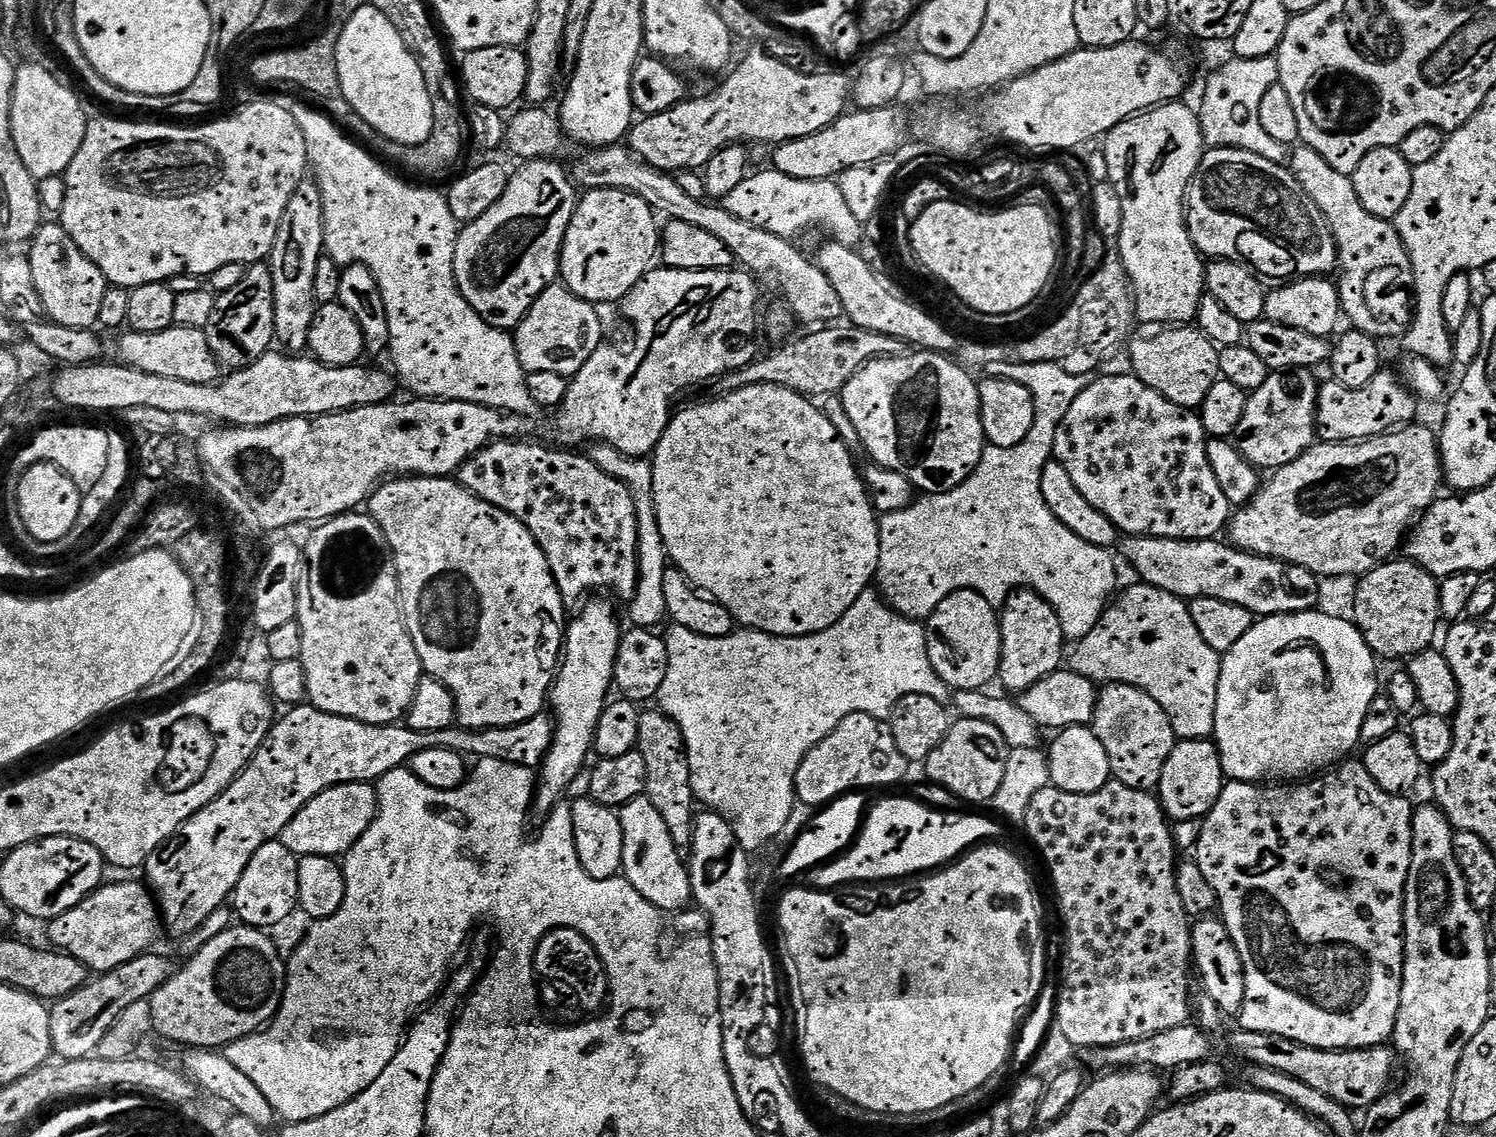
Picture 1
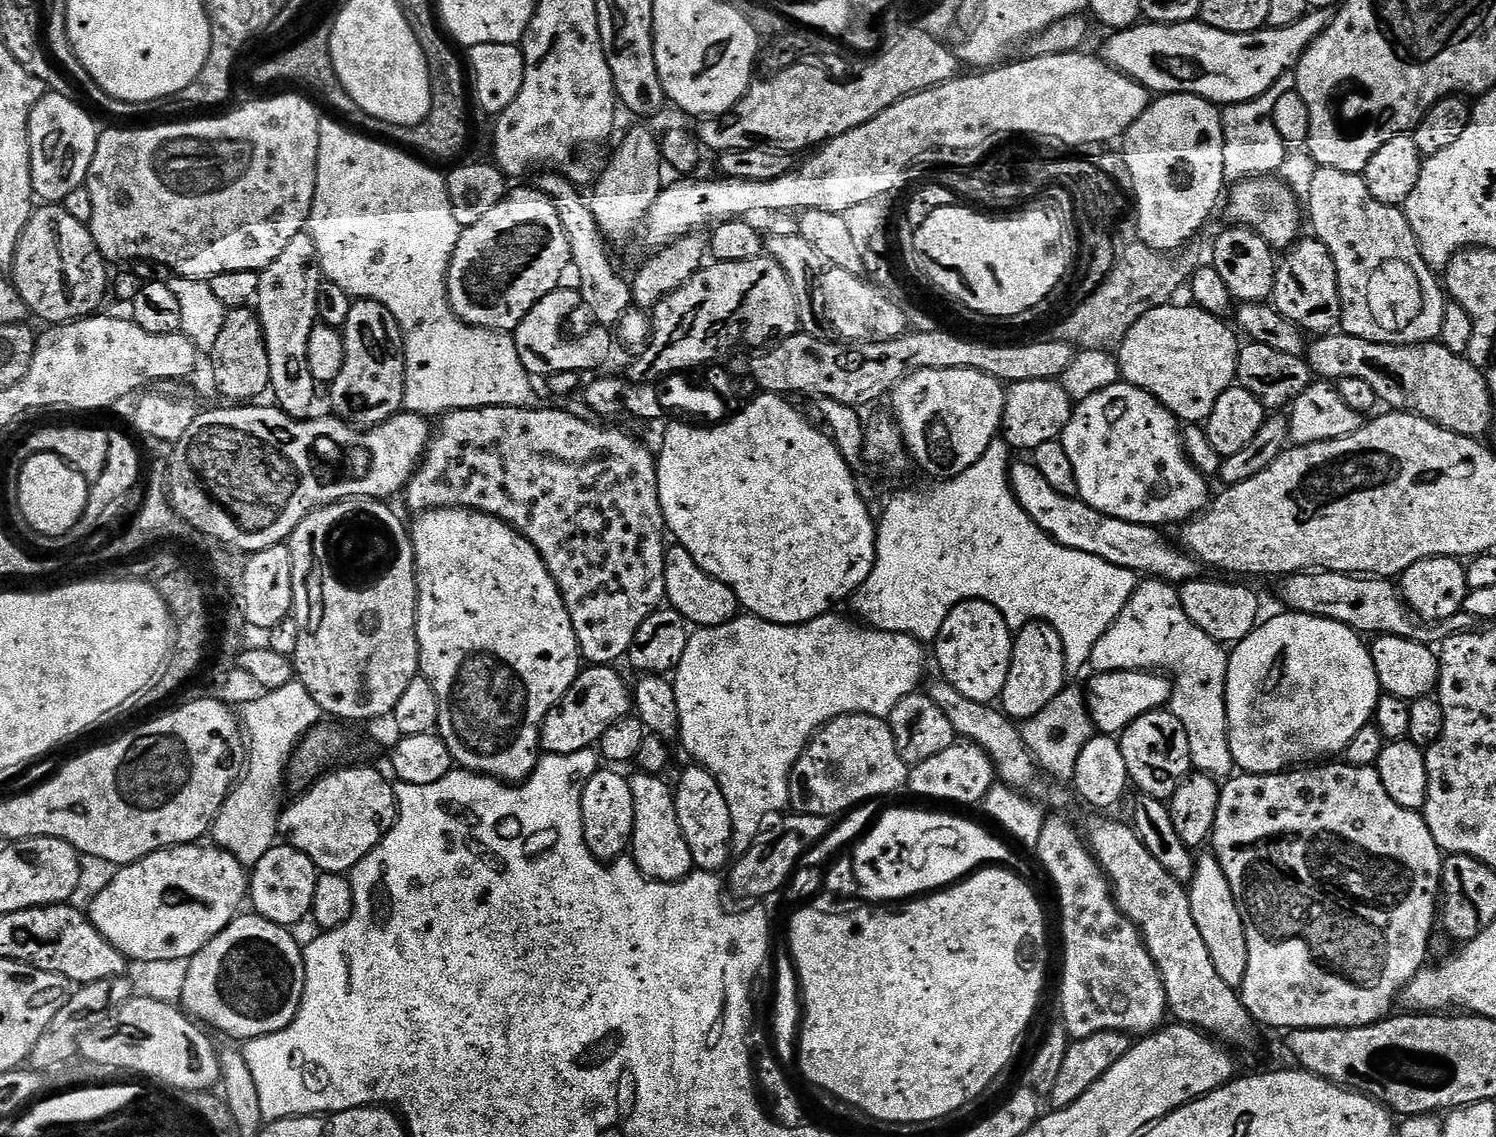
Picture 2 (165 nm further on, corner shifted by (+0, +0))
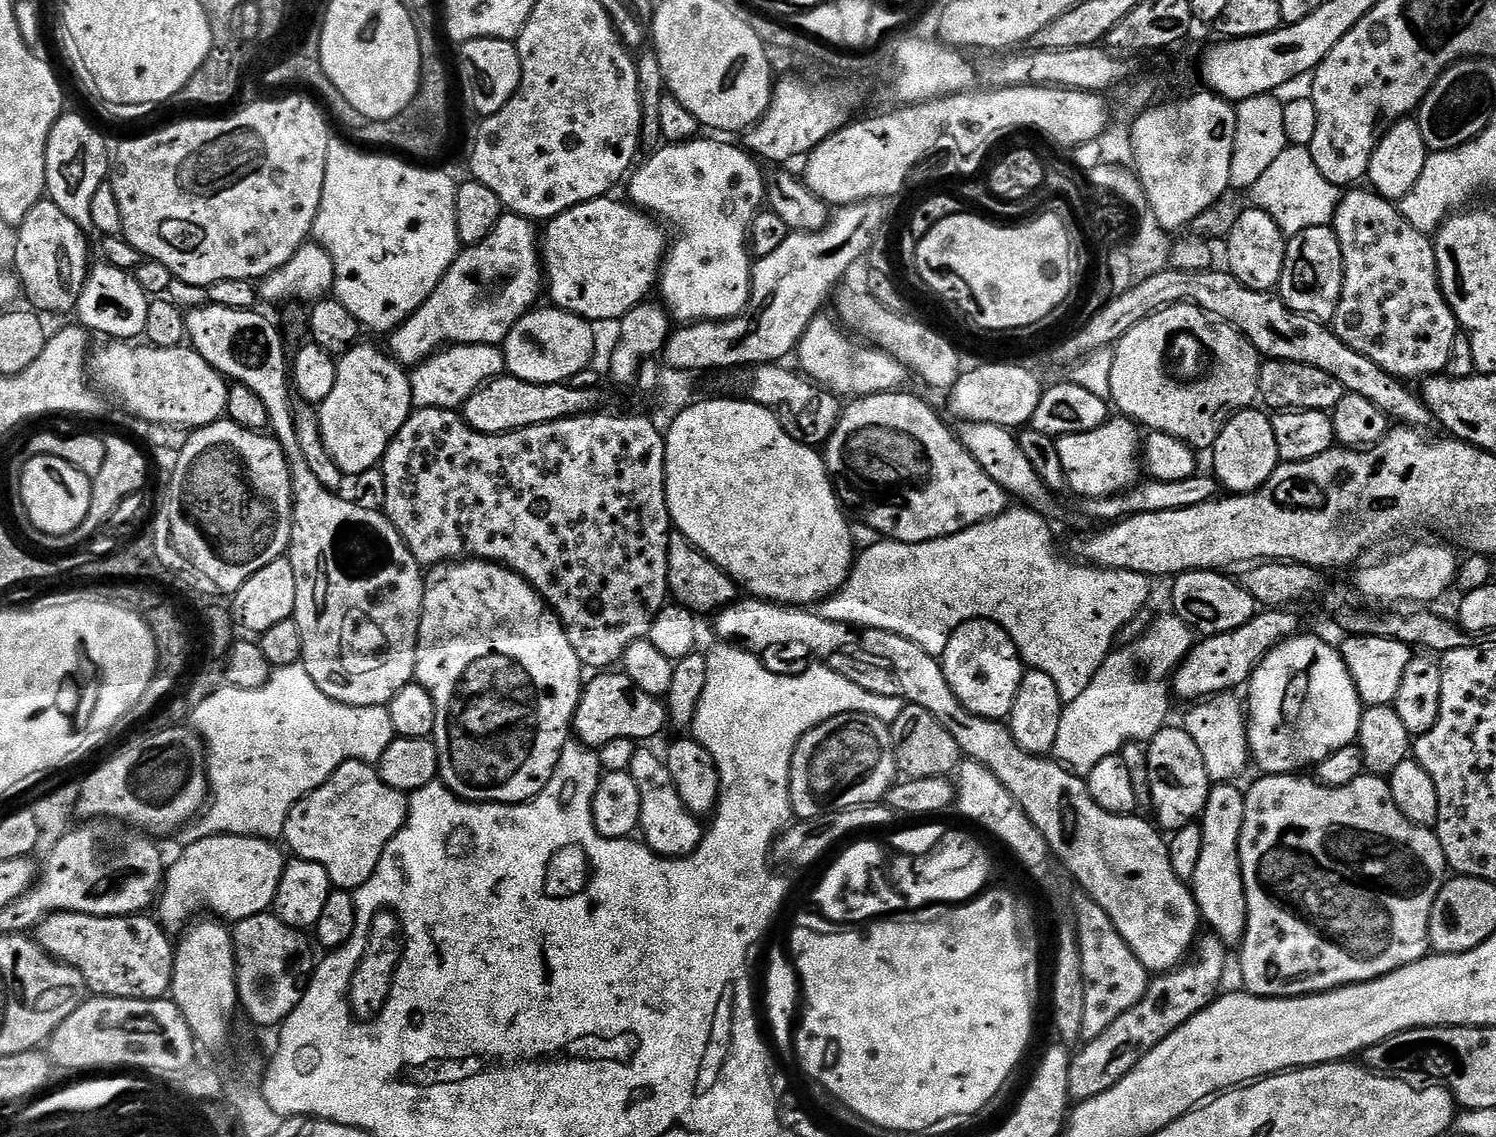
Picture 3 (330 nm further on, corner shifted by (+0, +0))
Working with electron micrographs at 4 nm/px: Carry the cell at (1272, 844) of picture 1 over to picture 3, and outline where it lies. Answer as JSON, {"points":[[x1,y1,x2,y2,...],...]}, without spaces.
{"points":[[1264,774,1259,777,1261,780,1254,781,1244,792,1244,817,1242,818,1242,826,1240,827,1240,877,1244,879,1244,897,1246,898,1246,906,1248,907,1248,929,1244,931,1244,939,1239,945,1238,951,1240,951,1240,976,1244,979,1243,987,1254,996,1315,996,1318,992,1332,992,1335,988,1344,988,1347,984,1364,984,1368,980,1377,980,1378,977,1390,974,1399,968,1404,968,1416,960,1423,960,1430,952,1428,947,1430,914,1432,913,1436,896,1440,892,1440,886,1446,879,1448,859,1444,856,1444,851,1438,842,1435,831,1423,824,1410,822,1410,818,1406,818,1402,814,1402,810,1398,810,1394,798,1390,794,1390,786,1385,777,1375,774,1365,774,1354,778,1353,781,1346,782,1344,786,1334,786,1331,788,1320,783,1315,778,1307,780,1306,777,1300,775,1304,774]]}

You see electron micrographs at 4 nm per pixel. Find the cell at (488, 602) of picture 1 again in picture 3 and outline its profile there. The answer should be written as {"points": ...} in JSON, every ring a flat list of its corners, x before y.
{"points":[[469,558,459,562,438,564,427,569,424,581,424,613,418,630,414,680,425,688,430,698,434,698,436,707,434,743,440,755,438,776,442,783,462,800,478,804,525,804,527,800,533,800,548,785,558,766,562,750,570,743,570,737,574,732,576,708,580,705,580,693,586,680,586,669,580,663,560,617,549,608,548,601,524,577,502,564]]}

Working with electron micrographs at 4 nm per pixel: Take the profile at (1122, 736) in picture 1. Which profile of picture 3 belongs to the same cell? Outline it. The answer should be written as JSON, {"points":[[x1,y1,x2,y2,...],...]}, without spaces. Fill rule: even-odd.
{"points":[[1165,726,1147,741,1148,785,1152,791,1151,807,1156,807,1155,819,1161,829,1179,830,1191,825,1201,815,1208,801,1210,781,1206,764,1194,738,1183,726],[1160,819,1160,820,1159,820]]}

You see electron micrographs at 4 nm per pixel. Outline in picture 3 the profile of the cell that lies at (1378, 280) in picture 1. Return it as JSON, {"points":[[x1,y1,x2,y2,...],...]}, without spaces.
{"points":[[1348,190,1343,193,1338,210,1334,214,1330,225,1336,232,1338,246,1342,246,1342,258,1344,259,1342,298,1334,321,1336,336,1342,342,1346,342,1346,346,1350,346,1358,354,1370,358,1370,362,1382,366,1382,370,1386,370,1389,376,1397,378,1408,378,1404,376,1420,376,1419,378,1439,376,1447,369,1452,357,1452,347,1454,346,1454,338,1458,335,1458,325,1452,307,1448,305,1448,300,1444,297,1443,290,1440,289,1440,273,1436,270,1436,249,1433,241,1425,233,1414,230,1414,226,1410,226,1410,222,1406,222,1406,218,1393,201,1383,200,1377,192,1371,190,1356,191,1360,190]]}

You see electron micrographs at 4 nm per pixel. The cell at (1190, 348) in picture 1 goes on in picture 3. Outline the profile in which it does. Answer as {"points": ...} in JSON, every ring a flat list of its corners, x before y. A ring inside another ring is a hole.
{"points":[[1172,304,1138,322,1134,330,1115,344,1112,352,1114,370,1110,370,1110,400,1121,417,1136,421,1148,432,1170,434,1194,449,1208,450,1234,413,1257,403,1262,357,1239,330,1213,322,1207,312,1196,316,1196,311,1190,310,1190,304],[1188,320,1198,324,1196,330,1200,338,1204,336,1206,352,1220,354,1220,360,1216,368,1206,366,1204,372,1210,372,1206,382,1186,388,1172,384,1162,374,1160,354,1164,352,1168,334,1174,332,1174,324,1186,324]]}

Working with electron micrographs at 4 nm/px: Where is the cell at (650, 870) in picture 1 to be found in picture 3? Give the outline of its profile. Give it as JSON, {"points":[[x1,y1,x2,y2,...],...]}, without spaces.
{"points":[[652,746,641,747,634,754,630,771,642,794,639,831,644,832,643,843,648,845,650,851,669,858,695,854,700,843,704,841,706,828,705,825,700,825,703,824,701,817,695,816,686,806,686,802,682,802,665,757,661,753,659,756]]}

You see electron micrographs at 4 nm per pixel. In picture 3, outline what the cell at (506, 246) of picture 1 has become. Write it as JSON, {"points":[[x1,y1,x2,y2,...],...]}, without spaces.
{"points":[[515,214,501,215,494,230,480,244,465,247,448,272,440,279,438,286,426,298,421,308,409,316,399,328,391,333,390,352,405,366,419,366,441,348,453,344,503,345,510,330,527,312,533,311,536,299,542,296,542,285,546,272,542,267,542,244,538,239,538,228,533,221]]}

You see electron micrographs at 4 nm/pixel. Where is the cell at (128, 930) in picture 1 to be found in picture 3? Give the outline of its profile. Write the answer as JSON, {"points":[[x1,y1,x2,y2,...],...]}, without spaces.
{"points":[[216,835,202,838,181,852,181,856,173,864,171,861,167,865,158,897,158,920,165,929,183,929,196,916,194,914,199,908,209,908,213,917,224,922,239,922,251,916,262,916,271,909,278,894,278,882,282,882,286,863,285,849,279,843,258,836]]}

